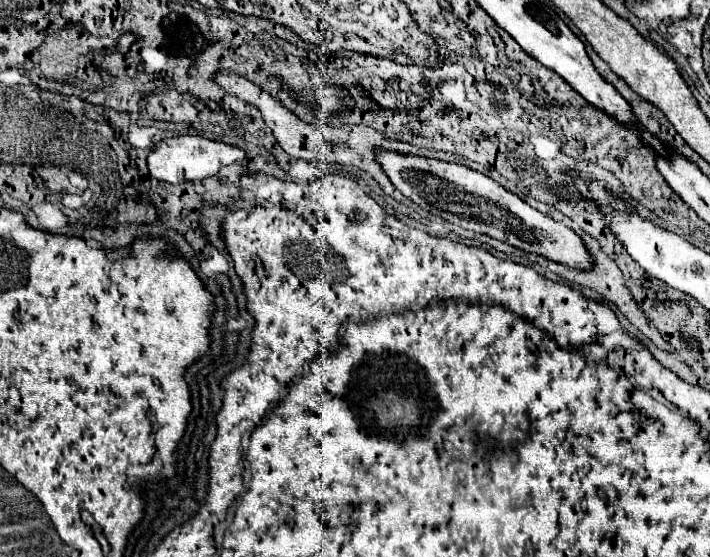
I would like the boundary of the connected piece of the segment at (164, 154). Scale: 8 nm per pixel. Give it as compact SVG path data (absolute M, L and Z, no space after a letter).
M184 135L184 137L162 139L156 145L156 149L148 155L148 169L150 169L152 177L178 185L178 183L186 183L186 181L202 181L206 177L214 177L214 175L218 175L218 171L222 167L244 161L244 159L246 159L246 151L236 145L212 141L212 139L206 139L200 135Z

